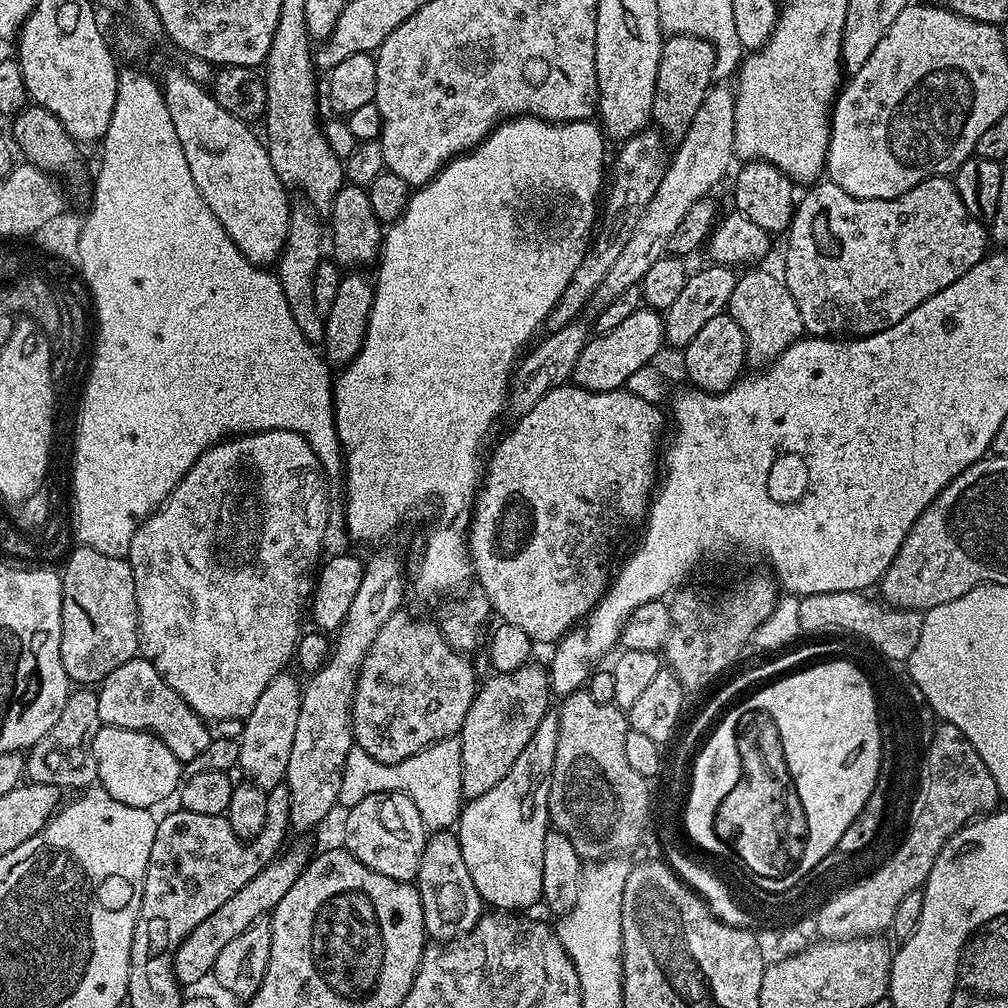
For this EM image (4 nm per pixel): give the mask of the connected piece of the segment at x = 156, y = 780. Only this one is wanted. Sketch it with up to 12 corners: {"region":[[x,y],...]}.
{"region":[[102,726],[96,779],[126,806],[155,809],[182,762],[149,732]]}

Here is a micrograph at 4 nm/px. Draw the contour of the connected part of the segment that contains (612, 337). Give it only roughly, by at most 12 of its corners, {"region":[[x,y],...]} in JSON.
{"region":[[642,306],[593,335],[577,388],[614,392],[665,347],[664,317]]}

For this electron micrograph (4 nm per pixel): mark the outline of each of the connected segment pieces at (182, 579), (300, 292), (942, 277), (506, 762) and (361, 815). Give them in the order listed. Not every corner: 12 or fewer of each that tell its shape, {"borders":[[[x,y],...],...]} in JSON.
{"borders":[[[297,432],[138,526],[139,651],[205,721],[293,663],[328,528]],[[311,207],[289,211],[274,272],[298,330],[324,339],[314,306],[314,270],[322,259]],[[948,176],[817,183],[782,279],[805,333],[902,322],[989,251]],[[536,665],[479,685],[458,733],[462,790],[481,796],[549,715]],[[406,794],[347,809],[342,844],[415,881],[430,832]]]}

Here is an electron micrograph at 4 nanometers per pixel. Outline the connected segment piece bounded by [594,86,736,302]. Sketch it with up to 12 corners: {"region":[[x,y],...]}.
{"region":[[709,88],[630,242],[598,286],[612,300],[668,252],[734,161],[734,102]]}

